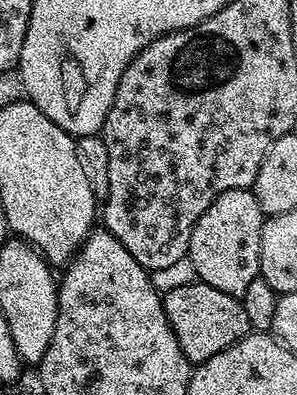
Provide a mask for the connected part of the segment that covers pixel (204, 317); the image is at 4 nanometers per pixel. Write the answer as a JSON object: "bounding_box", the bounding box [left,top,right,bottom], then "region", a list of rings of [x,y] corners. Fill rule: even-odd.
{"bounding_box":[163,281,250,364],"region":[[[199,281],[182,284],[169,290],[163,296],[164,312],[172,328],[176,330],[178,341],[192,364],[204,363],[214,353],[222,353],[230,345],[249,334],[250,324],[243,302],[235,295],[222,293],[214,285]]]}

